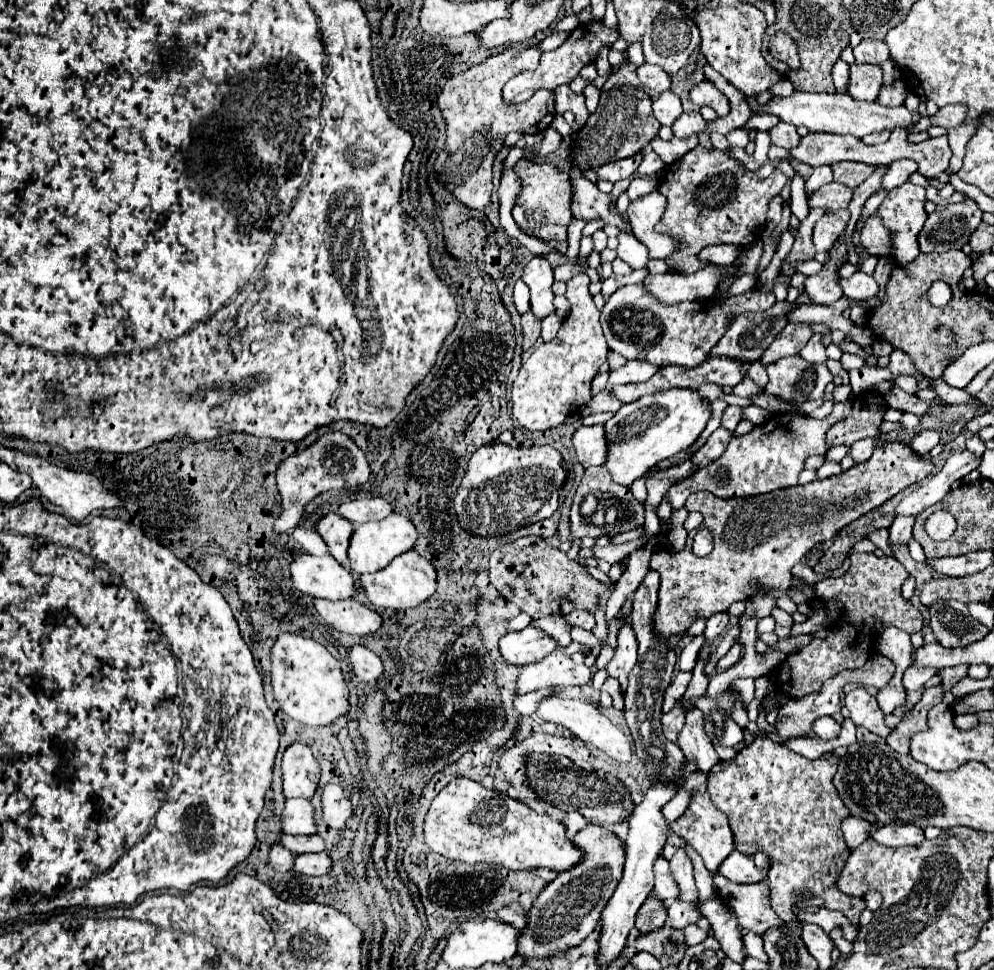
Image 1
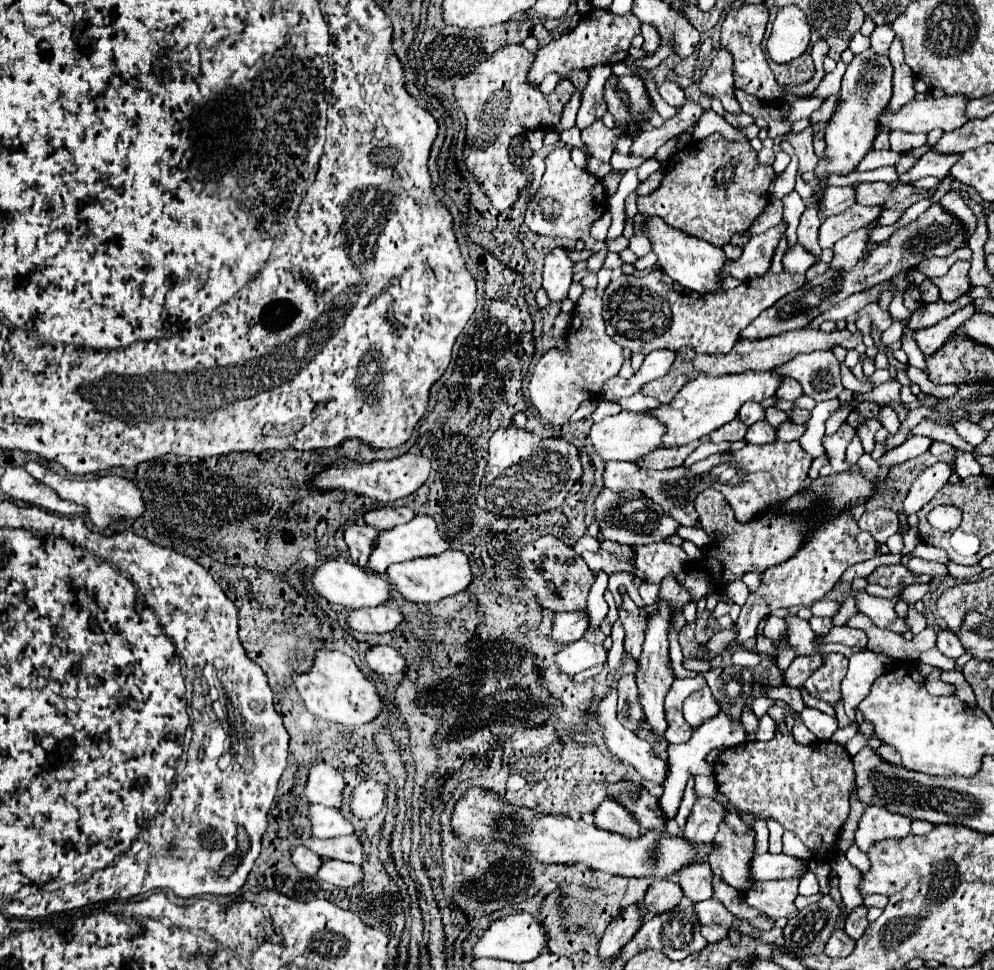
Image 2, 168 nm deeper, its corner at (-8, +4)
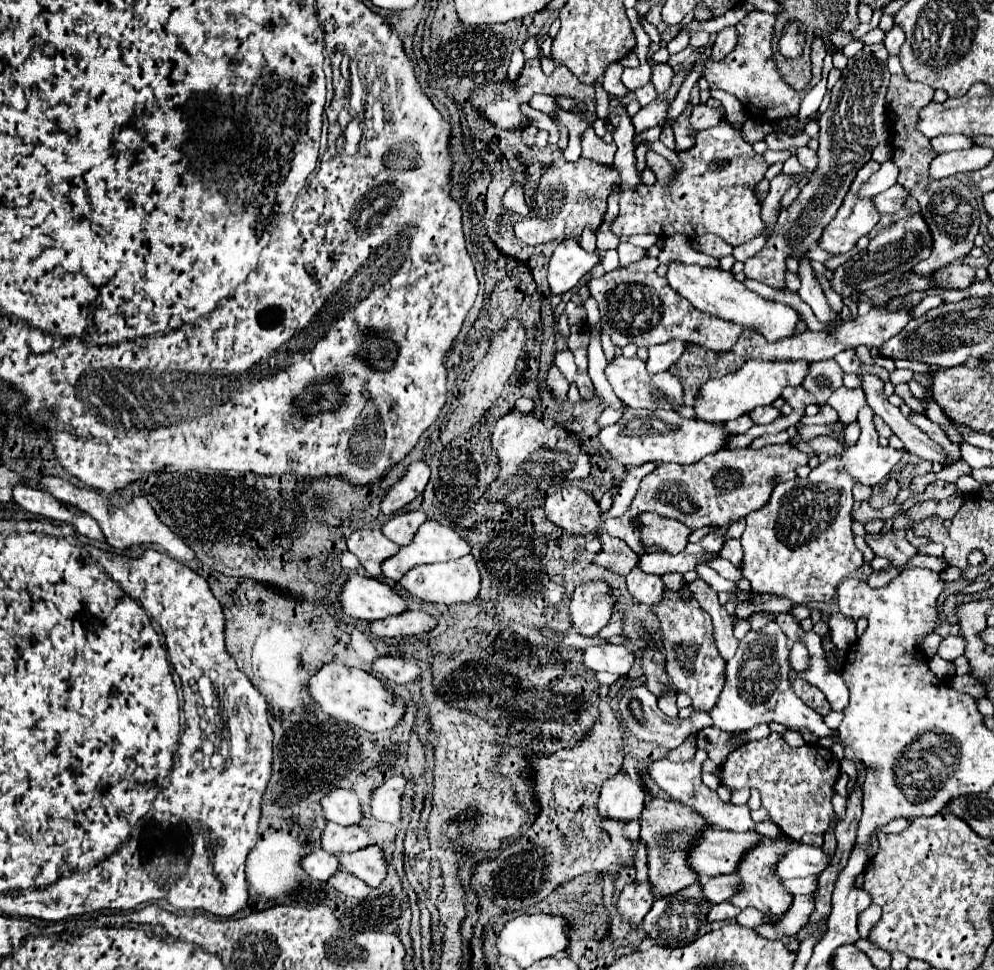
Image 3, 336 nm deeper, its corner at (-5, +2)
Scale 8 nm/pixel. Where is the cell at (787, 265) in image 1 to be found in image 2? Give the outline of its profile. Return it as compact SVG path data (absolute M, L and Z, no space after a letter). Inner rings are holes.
M846 185L846 187L828 187L824 193L824 207L822 207L822 215L838 215L842 211L846 211L848 207L852 207L856 203L856 191L854 185Z

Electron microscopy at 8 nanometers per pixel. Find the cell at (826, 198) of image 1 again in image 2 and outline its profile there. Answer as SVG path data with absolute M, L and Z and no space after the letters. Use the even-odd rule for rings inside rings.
M858 183L856 195L858 195L860 205L884 207L892 195L892 185L888 185L888 183Z

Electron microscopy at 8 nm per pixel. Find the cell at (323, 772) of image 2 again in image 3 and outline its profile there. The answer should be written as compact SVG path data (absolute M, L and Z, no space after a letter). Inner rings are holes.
M335 787L329 795L325 795L321 801L325 819L335 821L339 825L357 825L361 819L361 805L353 791Z

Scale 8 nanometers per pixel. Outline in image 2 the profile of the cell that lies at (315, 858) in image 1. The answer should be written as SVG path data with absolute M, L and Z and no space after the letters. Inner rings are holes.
M330 859L330 861L324 861L324 865L318 871L318 877L336 885L336 887L348 889L348 887L356 887L362 881L364 873L358 865Z

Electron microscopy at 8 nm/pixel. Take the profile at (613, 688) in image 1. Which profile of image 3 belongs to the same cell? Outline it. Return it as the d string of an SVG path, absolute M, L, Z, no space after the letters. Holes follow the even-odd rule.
M631 687L623 693L623 697L617 703L617 711L621 715L621 721L625 725L625 729L635 735L641 741L653 741L665 749L675 749L679 747L689 735L695 735L699 729L705 729L709 725L713 725L709 721L709 715L703 711L695 711L693 707L685 707L679 709L679 717L671 719L667 717L659 707L657 707L657 697L653 693L647 691L647 687Z

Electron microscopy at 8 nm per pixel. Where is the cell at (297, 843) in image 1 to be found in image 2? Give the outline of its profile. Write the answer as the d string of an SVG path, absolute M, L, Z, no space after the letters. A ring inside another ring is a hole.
M356 835L348 837L334 837L334 839L308 839L304 843L308 849L316 851L324 859L338 859L338 861L348 861L354 865L364 863L364 847Z

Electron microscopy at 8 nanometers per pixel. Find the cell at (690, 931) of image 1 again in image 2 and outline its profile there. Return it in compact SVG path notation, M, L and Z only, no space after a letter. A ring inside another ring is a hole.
M722 923L712 924L710 926L701 926L701 934L712 943L712 941L716 941L716 939L724 939L726 935L728 935L728 927Z

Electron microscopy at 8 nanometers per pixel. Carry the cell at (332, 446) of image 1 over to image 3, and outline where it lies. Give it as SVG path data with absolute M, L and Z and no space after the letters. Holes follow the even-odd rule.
M413 461L399 477L399 481L393 483L393 487L389 487L387 495L381 501L381 513L391 515L399 511L403 505L413 501L425 489L427 481L429 481L429 467L425 465L425 461Z

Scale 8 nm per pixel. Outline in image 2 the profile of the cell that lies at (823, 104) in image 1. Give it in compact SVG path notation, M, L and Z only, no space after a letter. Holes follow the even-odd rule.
M944 95L940 99L926 97L922 101L914 99L896 113L884 111L880 115L880 125L886 125L886 129L904 129L910 133L930 133L932 129L954 131L968 121L964 115L966 103L966 95Z

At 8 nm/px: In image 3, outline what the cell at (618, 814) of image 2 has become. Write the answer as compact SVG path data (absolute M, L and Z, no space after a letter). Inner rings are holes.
M617 773L609 777L599 795L599 815L615 821L637 821L645 805L643 785L635 783L629 775Z

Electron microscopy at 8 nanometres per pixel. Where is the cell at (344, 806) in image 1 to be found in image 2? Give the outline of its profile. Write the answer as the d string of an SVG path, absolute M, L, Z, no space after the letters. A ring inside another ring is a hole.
M366 779L352 793L350 807L352 807L354 815L358 815L362 819L370 819L380 813L380 809L384 807L384 799L386 799L384 785L378 781Z

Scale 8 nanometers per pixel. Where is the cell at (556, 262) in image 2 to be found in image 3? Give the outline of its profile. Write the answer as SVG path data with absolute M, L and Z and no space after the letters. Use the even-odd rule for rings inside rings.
M577 239L561 241L549 261L547 281L553 295L561 295L577 285L577 281L599 263L597 253L587 253L579 247Z

